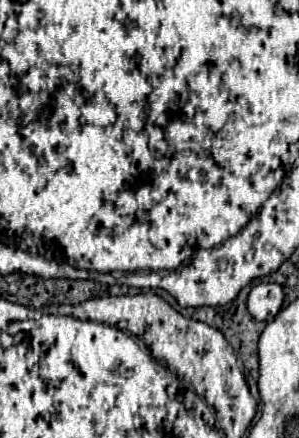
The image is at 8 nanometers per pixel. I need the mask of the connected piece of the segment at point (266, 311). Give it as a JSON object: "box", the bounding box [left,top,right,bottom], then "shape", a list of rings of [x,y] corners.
{"box":[247,282,283,320],"shape":[[[259,282],[251,288],[247,308],[255,320],[273,318],[283,304],[283,288],[277,282]]]}

